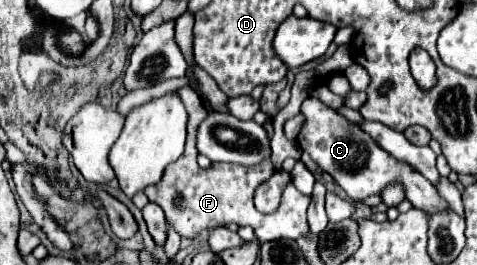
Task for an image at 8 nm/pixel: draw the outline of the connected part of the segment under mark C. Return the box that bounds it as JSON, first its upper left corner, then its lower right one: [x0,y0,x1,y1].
[296,97,448,211]

